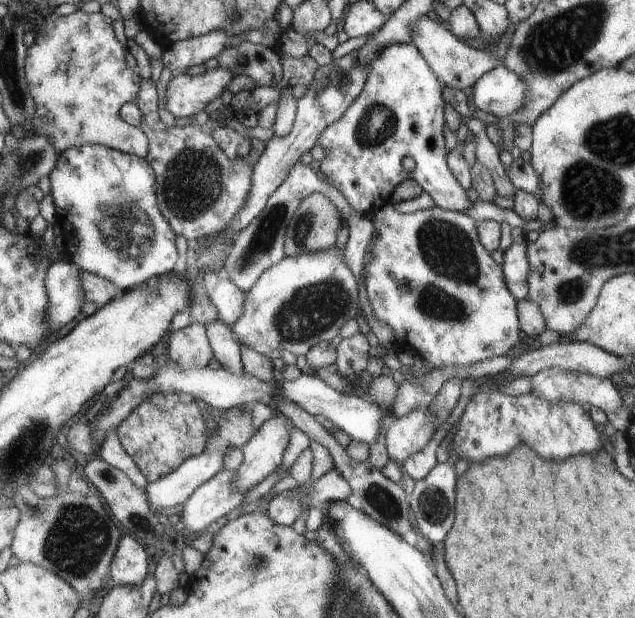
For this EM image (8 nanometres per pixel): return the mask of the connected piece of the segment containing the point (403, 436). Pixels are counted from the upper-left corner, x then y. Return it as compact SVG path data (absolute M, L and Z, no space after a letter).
M420 409L393 418L381 440L385 443L388 459L396 465L404 465L408 457L418 453L430 442L434 429L434 417L426 415L426 412Z

